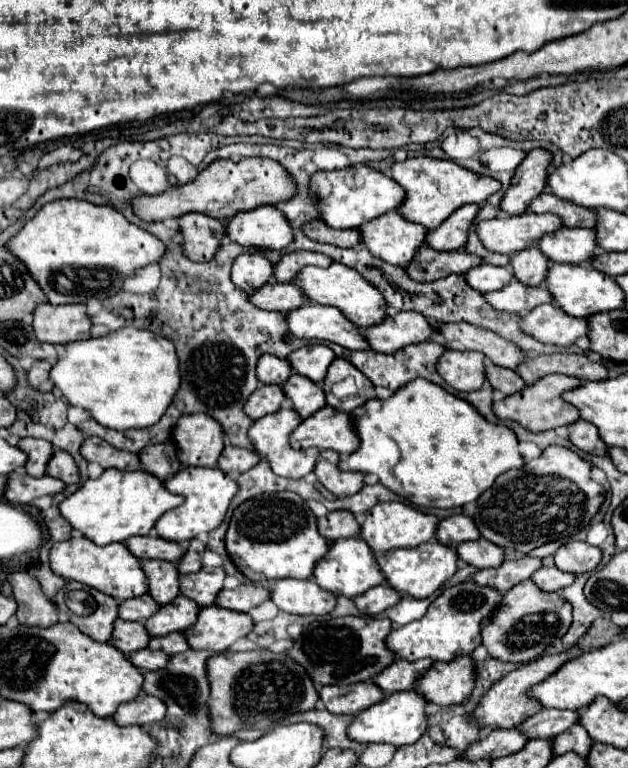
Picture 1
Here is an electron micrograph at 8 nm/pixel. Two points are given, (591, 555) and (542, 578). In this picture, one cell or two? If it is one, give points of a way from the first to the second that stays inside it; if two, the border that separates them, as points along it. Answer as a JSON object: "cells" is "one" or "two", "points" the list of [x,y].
{"cells":"two","points":[[551,562],[560,571],[565,571],[566,573],[573,573],[577,576]]}

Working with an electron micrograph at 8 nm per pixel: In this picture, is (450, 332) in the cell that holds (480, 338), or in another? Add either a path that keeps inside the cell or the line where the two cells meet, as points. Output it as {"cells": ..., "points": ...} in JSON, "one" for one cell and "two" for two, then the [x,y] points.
{"cells":"one","points":[[465,336]]}

